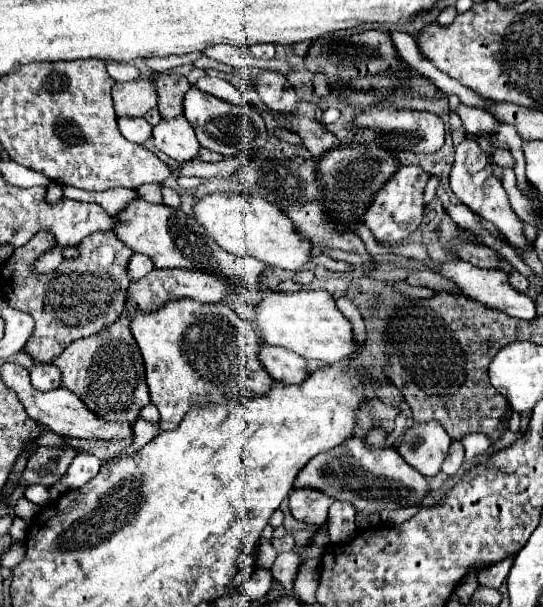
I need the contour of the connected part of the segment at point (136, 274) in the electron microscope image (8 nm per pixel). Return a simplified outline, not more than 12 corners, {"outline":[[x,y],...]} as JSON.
{"outline":[[134,253],[128,263],[130,279],[140,279],[154,269],[148,255]]}

